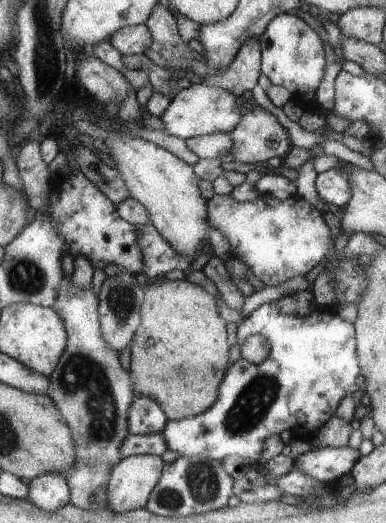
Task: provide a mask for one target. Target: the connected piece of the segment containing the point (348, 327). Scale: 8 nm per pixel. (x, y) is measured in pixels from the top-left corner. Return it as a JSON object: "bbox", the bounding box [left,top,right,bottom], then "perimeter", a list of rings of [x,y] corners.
{"bbox":[161,302,366,461],"perimeter":[[[276,302],[262,304],[237,329],[239,344],[253,334],[266,337],[270,345],[267,359],[254,364],[237,357],[235,365],[231,366],[232,372],[226,373],[222,380],[218,400],[205,413],[194,418],[169,420],[161,433],[166,449],[175,451],[179,457],[205,456],[223,461],[229,456],[241,456],[251,461],[261,460],[269,437],[290,431],[298,438],[311,441],[335,414],[345,395],[365,388],[366,378],[357,350],[357,330],[352,323],[342,319],[333,306],[317,306],[313,313],[301,317],[279,313]]]}

